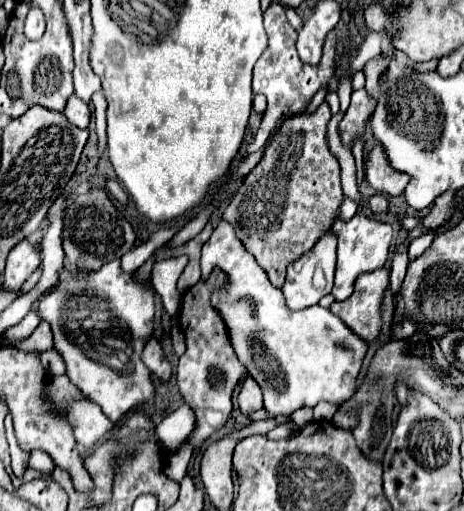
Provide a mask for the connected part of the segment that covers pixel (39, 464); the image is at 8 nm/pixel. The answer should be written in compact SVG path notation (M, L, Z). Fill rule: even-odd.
M34 451L28 459L28 467L36 469L36 471L42 471L42 473L50 473L50 469L54 469L54 461L46 453Z

